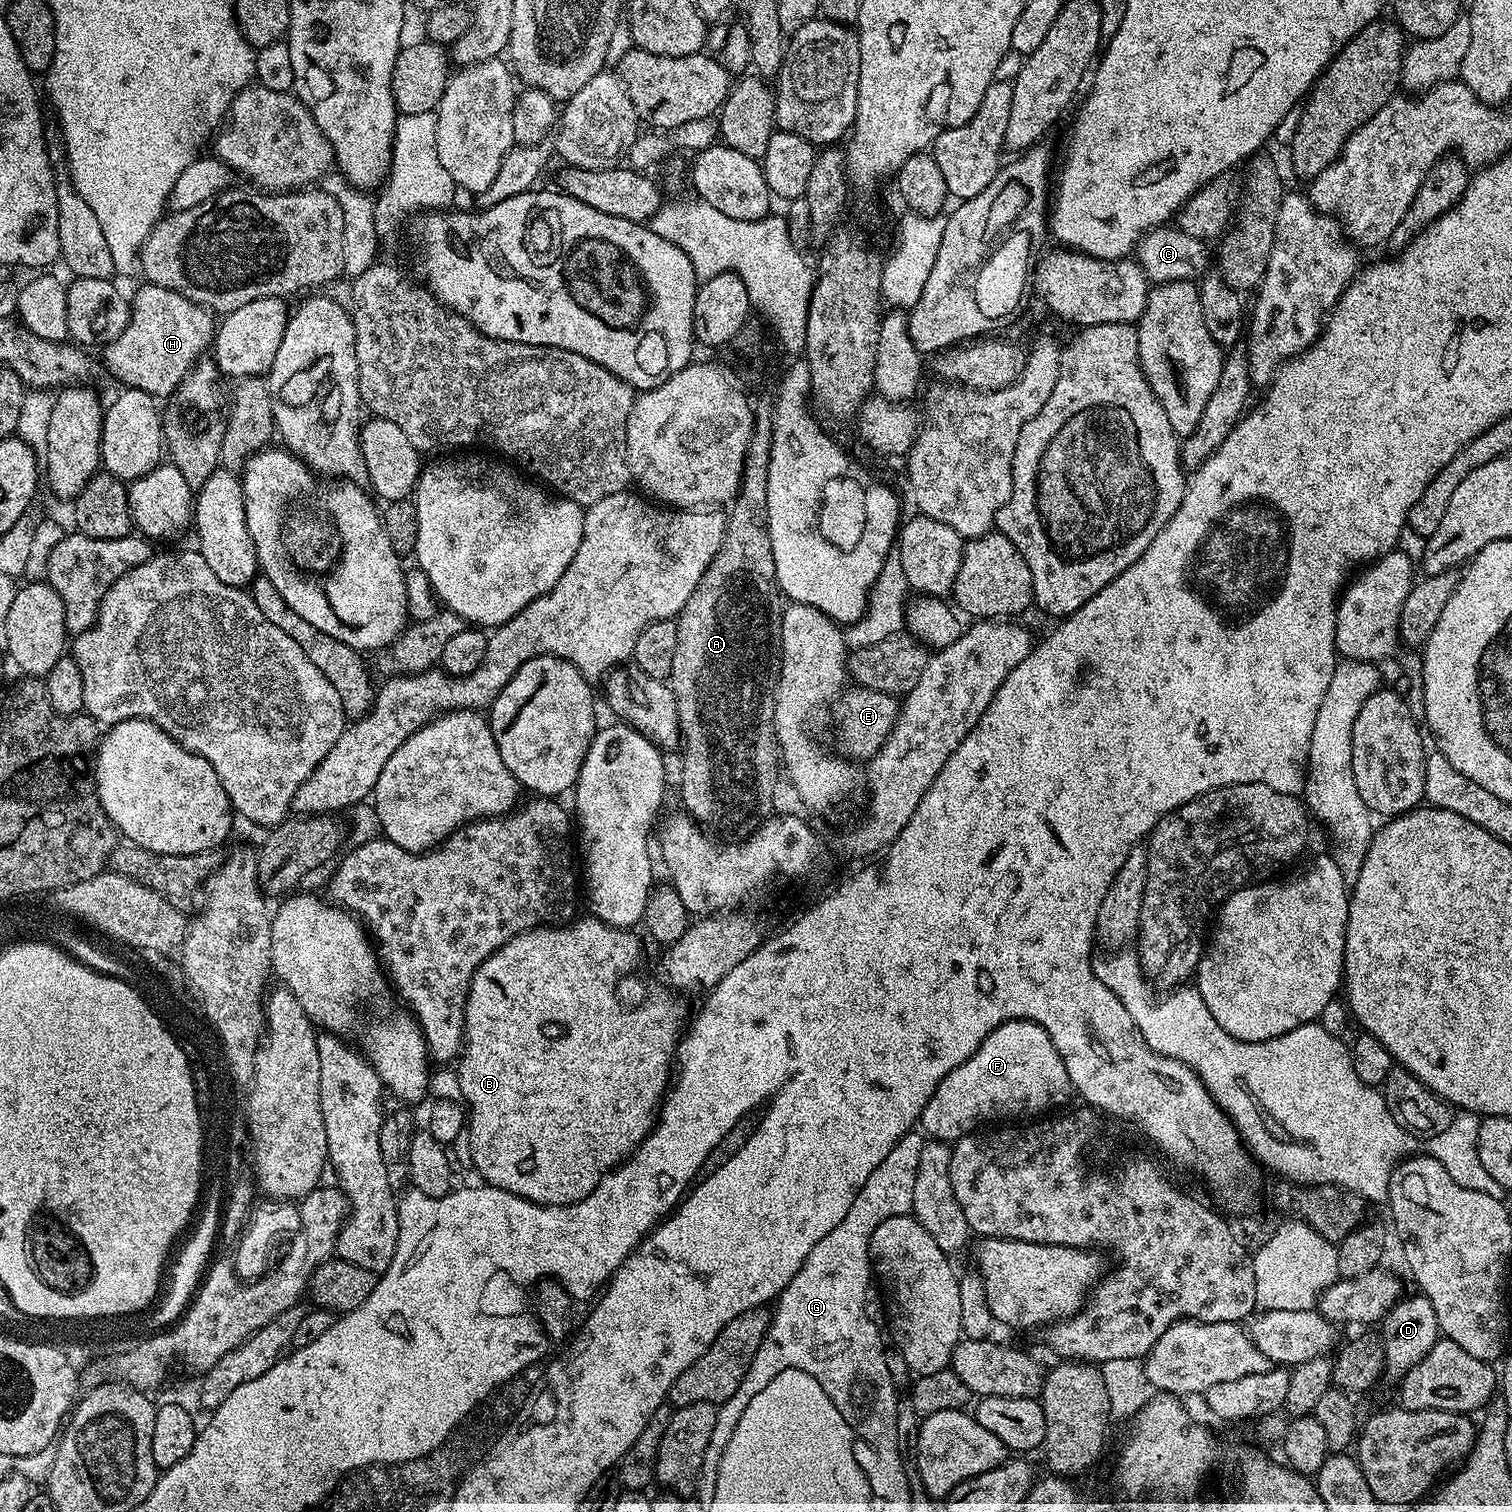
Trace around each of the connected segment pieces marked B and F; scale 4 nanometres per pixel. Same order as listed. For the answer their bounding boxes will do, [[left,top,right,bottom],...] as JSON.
[[454,914,686,1206],[918,1020,1070,1142]]

